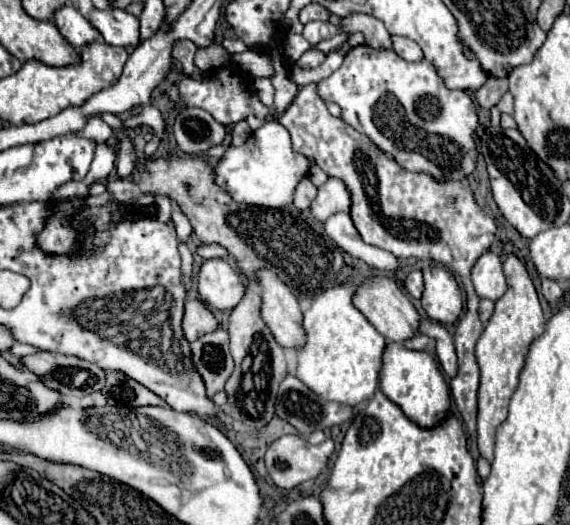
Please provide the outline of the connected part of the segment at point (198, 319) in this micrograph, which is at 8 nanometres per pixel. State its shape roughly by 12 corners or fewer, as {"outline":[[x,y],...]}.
{"outline":[[187,299],[183,333],[187,341],[219,327],[201,299]]}

